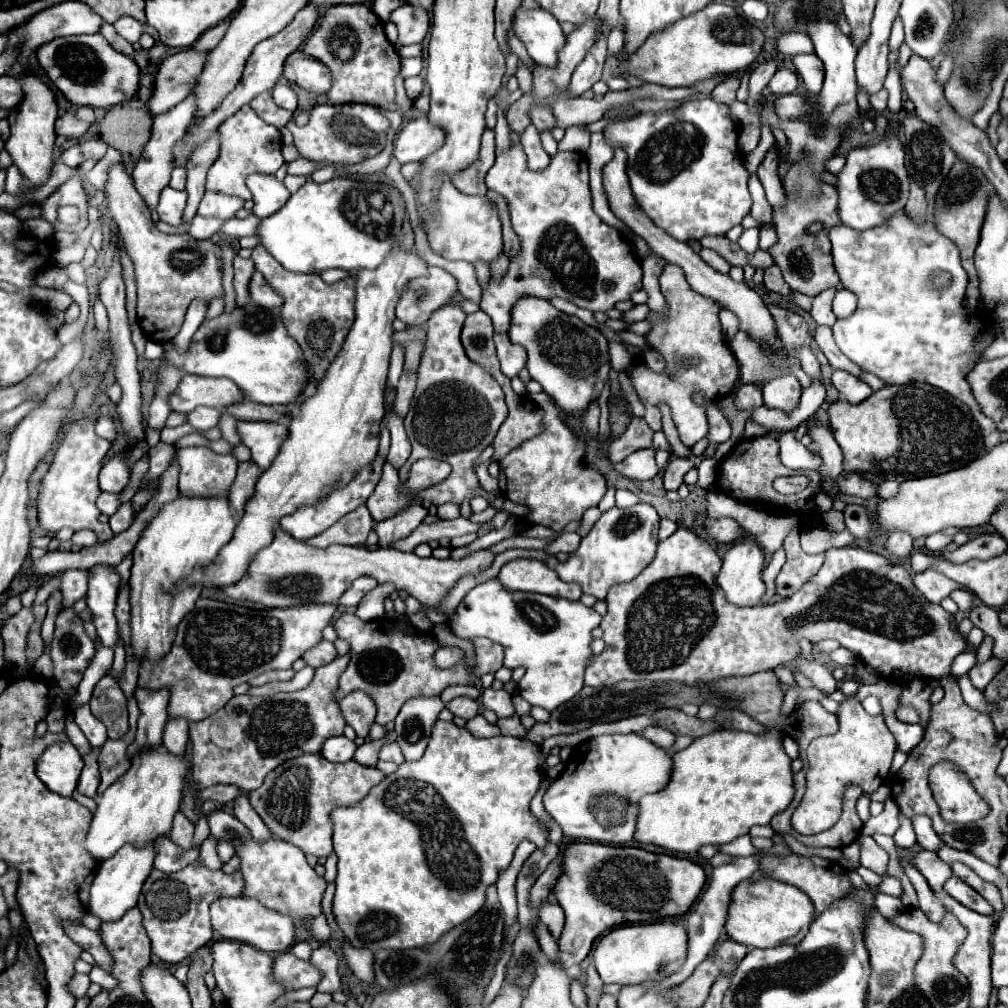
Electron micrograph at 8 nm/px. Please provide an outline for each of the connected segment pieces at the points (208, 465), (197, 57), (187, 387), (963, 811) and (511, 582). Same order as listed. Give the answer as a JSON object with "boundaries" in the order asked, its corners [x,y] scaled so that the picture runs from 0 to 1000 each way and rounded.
{"boundaries":[[[[187,442],[177,446],[177,458],[181,462],[179,466],[179,488],[188,492],[216,492],[224,490],[234,474],[236,458],[228,450],[214,450],[206,442]]],[[[192,48],[179,50],[167,56],[155,75],[155,87],[147,101],[147,107],[153,115],[167,111],[175,103],[179,103],[194,83],[198,75],[206,52],[196,52]]],[[[187,371],[181,375],[177,387],[169,393],[169,403],[175,409],[190,409],[196,403],[222,407],[244,397],[242,389],[226,375],[202,375]]],[[[933,754],[925,760],[923,782],[938,815],[968,815],[982,806],[982,800],[946,756]]],[[[508,556],[498,562],[494,575],[504,581],[504,585],[534,587],[563,595],[573,595],[577,591],[575,579],[558,577],[554,569],[536,556]]]]}

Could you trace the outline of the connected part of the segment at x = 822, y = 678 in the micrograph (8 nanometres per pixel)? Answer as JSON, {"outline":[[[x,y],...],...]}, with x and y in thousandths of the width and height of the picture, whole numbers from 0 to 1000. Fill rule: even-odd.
{"outline":[[[792,651],[788,659],[790,659],[790,665],[794,665],[800,673],[804,673],[806,679],[808,679],[812,685],[815,685],[817,688],[825,688],[827,685],[831,685],[831,677],[827,675],[825,667],[823,667],[819,661],[815,661],[815,659],[806,659],[804,655],[800,655],[800,653],[796,653],[796,651]]]}

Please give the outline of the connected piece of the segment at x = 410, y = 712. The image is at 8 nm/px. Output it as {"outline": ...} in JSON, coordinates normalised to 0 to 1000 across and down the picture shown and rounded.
{"outline":[[[437,690],[409,692],[407,696],[401,696],[397,708],[391,714],[393,718],[391,726],[393,726],[393,736],[397,738],[403,754],[419,752],[427,734],[427,724],[435,714],[438,702],[440,696],[437,694]]]}

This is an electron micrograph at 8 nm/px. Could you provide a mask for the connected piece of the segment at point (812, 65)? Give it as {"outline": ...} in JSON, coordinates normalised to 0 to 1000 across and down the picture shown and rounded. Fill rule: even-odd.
{"outline":[[[790,54],[786,62],[788,62],[790,71],[798,79],[800,91],[806,95],[813,91],[817,80],[817,66],[813,58],[810,54]]]}

